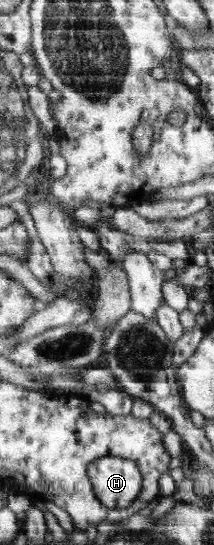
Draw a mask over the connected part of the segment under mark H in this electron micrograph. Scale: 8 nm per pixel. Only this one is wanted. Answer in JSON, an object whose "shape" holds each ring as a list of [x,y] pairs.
{"shape":[[[103,457],[88,467],[92,485],[101,503],[112,510],[128,508],[144,489],[140,465],[124,457]]]}

